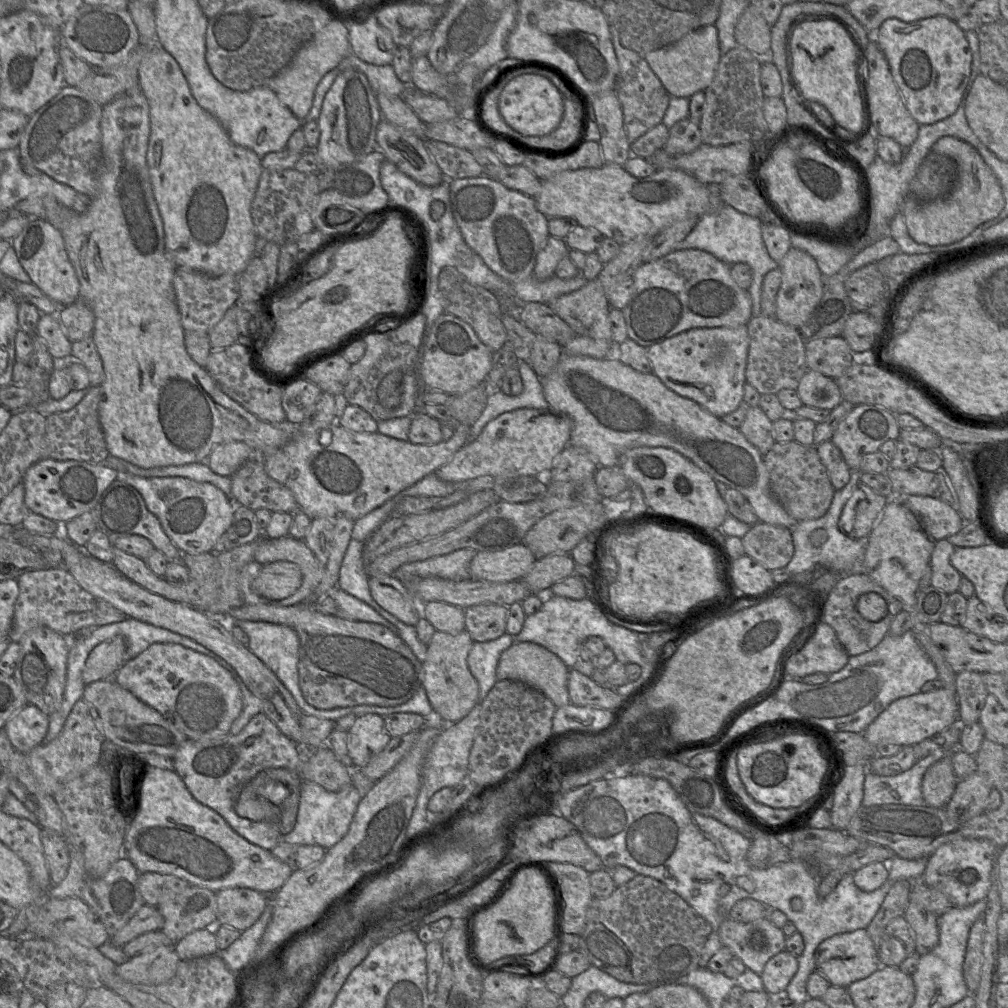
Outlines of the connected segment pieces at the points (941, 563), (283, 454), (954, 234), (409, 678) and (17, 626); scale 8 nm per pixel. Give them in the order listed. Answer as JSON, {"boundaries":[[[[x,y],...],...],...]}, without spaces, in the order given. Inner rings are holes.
{"boundaries":[[[[947,539],[939,540],[930,557],[931,585],[950,595],[959,590],[962,575],[950,562],[955,546]]],[[[338,421],[330,423],[319,432],[305,432],[297,426],[292,428],[292,439],[286,445],[274,454],[261,458],[267,474],[293,493],[297,509],[302,510],[310,518],[344,515],[355,521],[447,464],[471,440],[469,425],[460,423],[452,428],[454,435],[448,441],[441,441],[435,445],[421,445],[378,432],[354,432],[342,427]],[[319,433],[331,437],[331,442],[321,445],[318,441]]],[[[952,136],[938,139],[931,148],[932,153],[952,158],[958,166],[958,177],[952,191],[930,203],[921,203],[907,197],[903,216],[911,238],[931,247],[958,242],[977,227],[999,216],[1005,206],[1001,185],[978,151],[967,142]]],[[[310,602],[291,606],[281,606],[275,603],[244,604],[231,609],[228,614],[235,620],[281,624],[289,626],[297,632],[299,637],[299,685],[305,700],[317,709],[331,710],[357,705],[398,706],[410,700],[422,686],[422,662],[396,632],[381,624],[352,621],[336,615],[324,614],[317,611]]],[[[47,567],[27,571],[18,578],[19,595],[14,607],[10,641],[19,643],[24,634],[38,627],[47,627],[65,637],[76,637],[95,627],[121,622],[127,616],[108,601],[94,596],[80,586],[64,567]]]]}

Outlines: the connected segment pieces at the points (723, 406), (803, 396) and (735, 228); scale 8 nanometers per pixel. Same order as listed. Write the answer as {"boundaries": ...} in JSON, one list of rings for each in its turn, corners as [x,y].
{"boundaries":[[[[747,325],[693,328],[648,347],[647,357],[654,375],[670,390],[722,418],[743,401],[748,349]]],[[[808,369],[801,378],[797,393],[805,406],[832,410],[842,402],[842,393],[836,381]]],[[[722,202],[715,210],[703,215],[693,230],[674,250],[699,249],[706,251],[728,265],[739,262],[749,265],[753,272],[751,285],[748,289],[753,316],[761,314],[762,285],[765,275],[779,267],[767,252],[762,238],[762,223],[760,218],[738,212],[736,209]]]]}

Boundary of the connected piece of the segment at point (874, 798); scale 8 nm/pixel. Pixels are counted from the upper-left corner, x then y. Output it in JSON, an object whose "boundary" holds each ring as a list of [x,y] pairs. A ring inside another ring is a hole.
{"boundary":[[[936,750],[909,770],[896,776],[880,776],[868,771],[863,787],[862,806],[904,804],[925,806],[922,780],[927,769],[949,751]]]}

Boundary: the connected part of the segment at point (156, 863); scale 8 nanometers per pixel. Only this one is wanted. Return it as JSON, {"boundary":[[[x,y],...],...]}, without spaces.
{"boundary":[[[153,767],[143,783],[139,813],[128,824],[123,855],[139,873],[175,875],[214,892],[250,888],[270,893],[278,891],[293,873],[271,851],[243,838],[216,811],[198,802],[175,771]]]}

